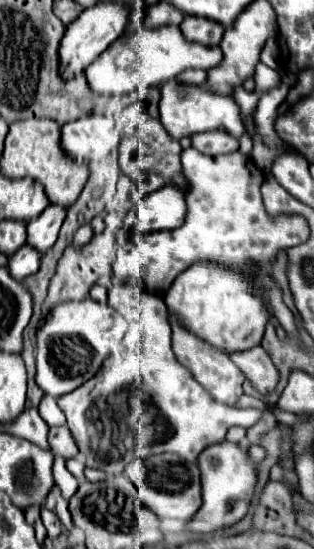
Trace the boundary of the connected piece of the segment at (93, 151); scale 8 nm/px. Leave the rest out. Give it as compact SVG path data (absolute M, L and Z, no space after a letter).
M84 116L62 126L62 150L80 162L104 158L112 146L118 146L120 134L110 116Z

